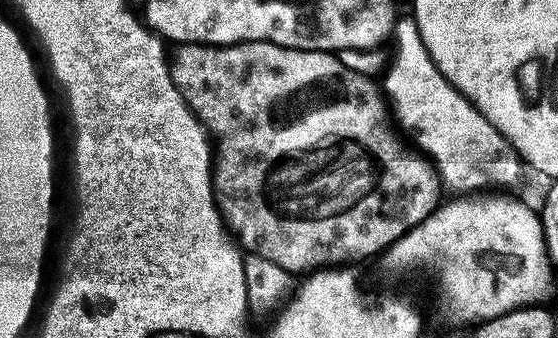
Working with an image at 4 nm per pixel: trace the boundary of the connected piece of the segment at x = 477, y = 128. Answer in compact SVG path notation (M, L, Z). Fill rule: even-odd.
M400 18L396 22L393 39L394 42L399 42L399 52L396 53L395 60L392 61L391 68L387 71L385 95L393 104L394 114L396 111L405 122L415 123L420 137L427 139L426 154L431 156L435 151L451 151L451 155L455 155L455 151L459 151L459 147L463 147L463 151L467 151L467 147L475 147L475 151L483 151L483 175L487 175L487 179L499 179L499 183L518 184L521 160L518 153L511 148L511 142L456 87L448 84L447 78L438 71L435 63L429 57L425 45L419 39L419 31L410 18ZM428 81L438 81L444 89L438 89L435 85L428 88L423 87Z

